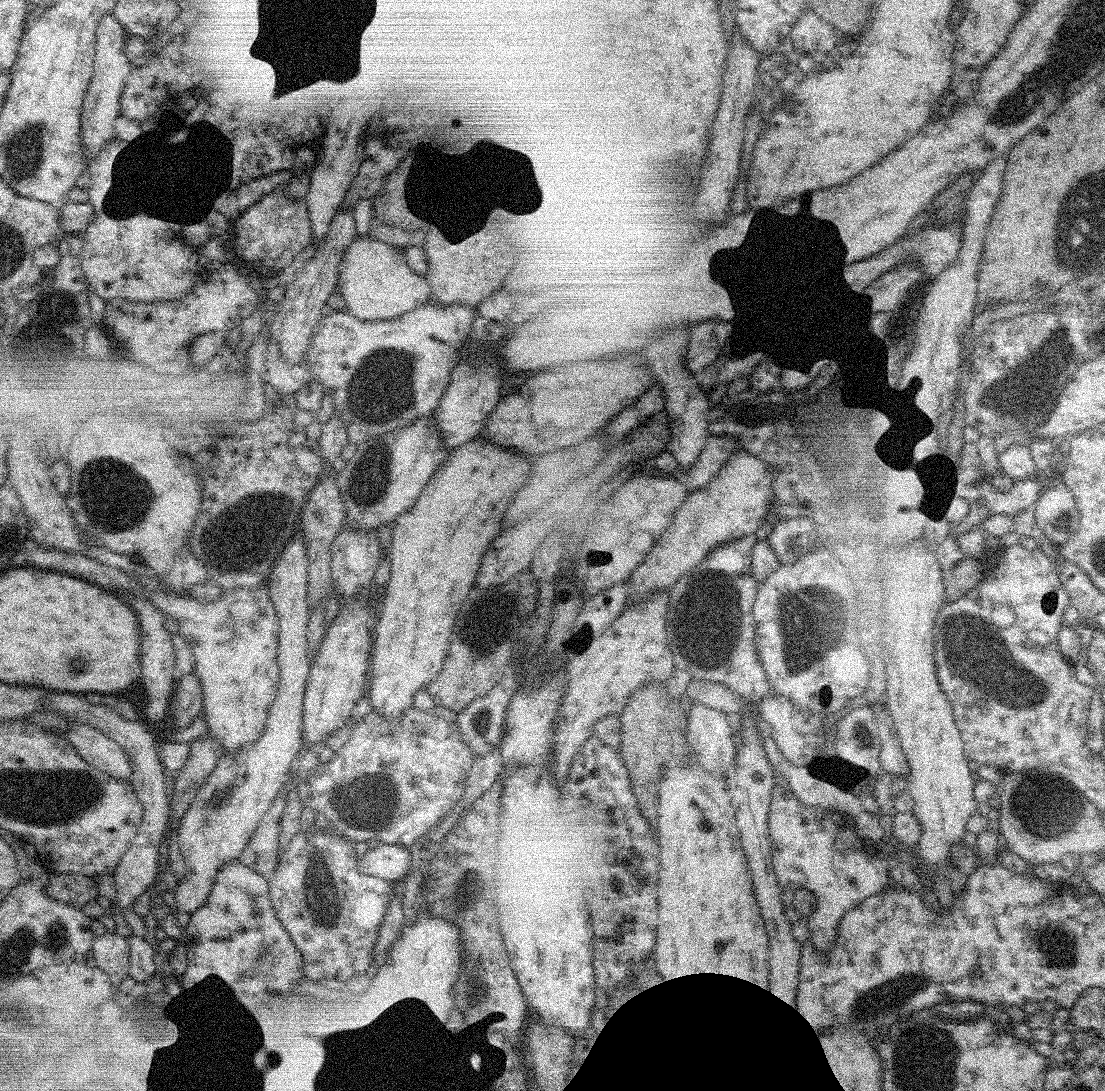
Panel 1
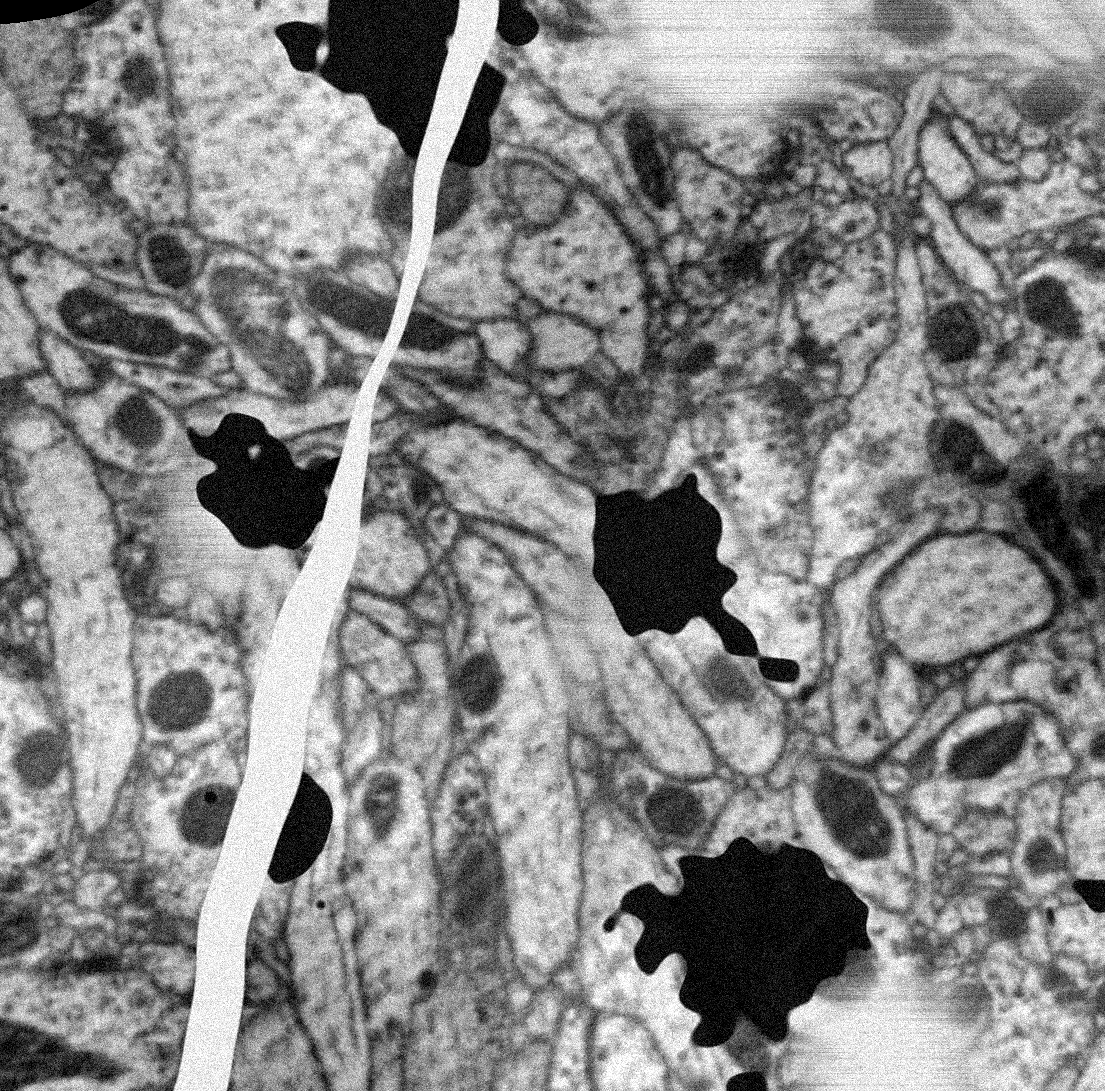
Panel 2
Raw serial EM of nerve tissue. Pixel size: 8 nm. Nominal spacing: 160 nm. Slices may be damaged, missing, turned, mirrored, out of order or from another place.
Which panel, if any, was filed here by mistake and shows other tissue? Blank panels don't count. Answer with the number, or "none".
none

